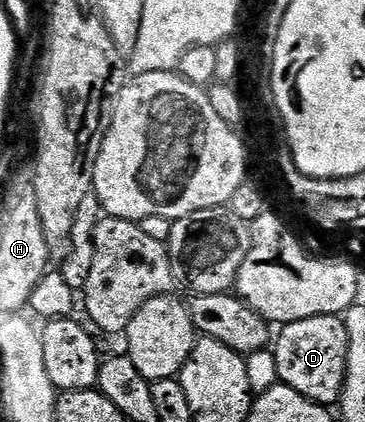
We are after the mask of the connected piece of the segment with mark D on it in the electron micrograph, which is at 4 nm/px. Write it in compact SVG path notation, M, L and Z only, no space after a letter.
M319 314L284 324L280 331L272 348L279 382L315 404L336 406L347 382L349 339L346 320L338 315Z

